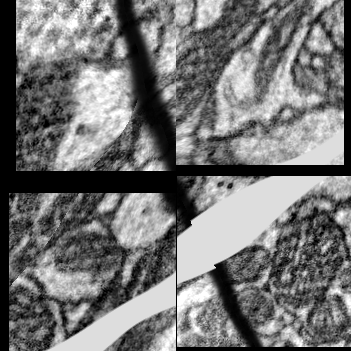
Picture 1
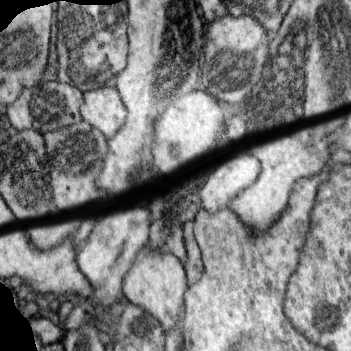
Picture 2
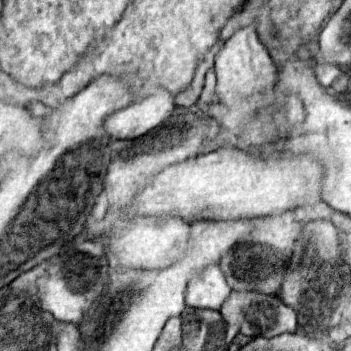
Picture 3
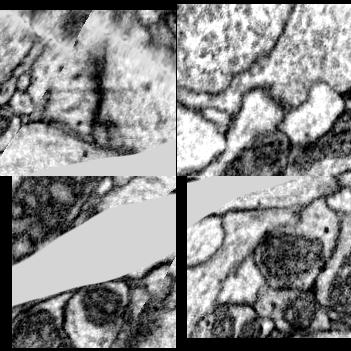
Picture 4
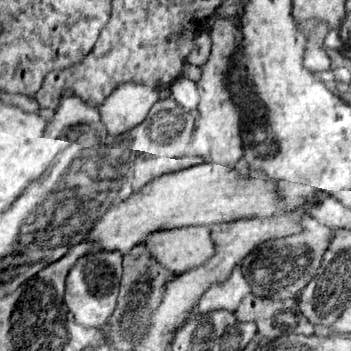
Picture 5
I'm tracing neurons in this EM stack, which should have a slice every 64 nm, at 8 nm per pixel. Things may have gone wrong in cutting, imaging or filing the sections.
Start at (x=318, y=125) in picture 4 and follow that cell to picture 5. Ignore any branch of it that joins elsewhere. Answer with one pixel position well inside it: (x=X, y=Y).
(x=123, y=111)

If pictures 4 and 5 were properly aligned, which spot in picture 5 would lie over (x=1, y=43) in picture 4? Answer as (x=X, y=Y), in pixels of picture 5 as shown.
(x=169, y=35)

